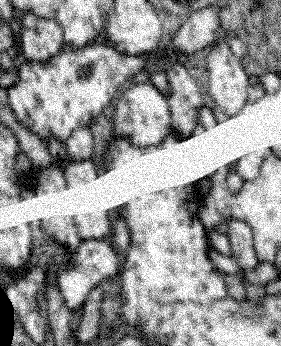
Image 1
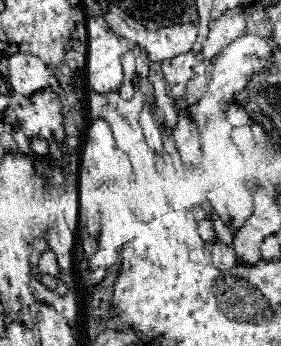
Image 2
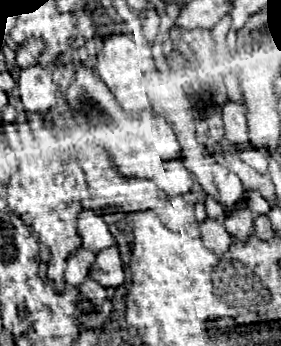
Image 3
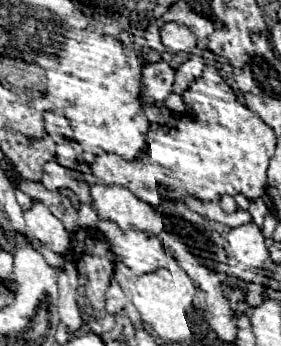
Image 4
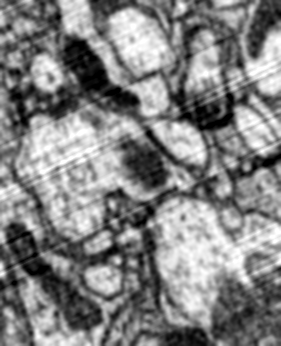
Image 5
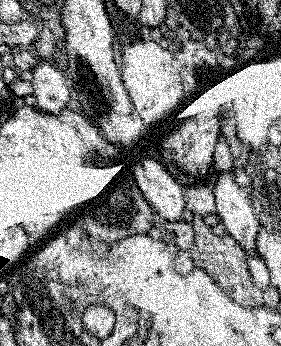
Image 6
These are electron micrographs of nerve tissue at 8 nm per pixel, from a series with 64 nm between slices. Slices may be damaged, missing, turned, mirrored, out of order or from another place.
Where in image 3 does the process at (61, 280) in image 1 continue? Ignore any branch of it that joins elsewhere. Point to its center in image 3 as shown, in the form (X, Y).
(108, 271)

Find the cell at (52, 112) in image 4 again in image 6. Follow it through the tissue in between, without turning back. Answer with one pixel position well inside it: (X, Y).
(184, 263)

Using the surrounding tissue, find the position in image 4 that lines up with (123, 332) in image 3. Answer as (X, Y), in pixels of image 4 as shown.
(135, 17)

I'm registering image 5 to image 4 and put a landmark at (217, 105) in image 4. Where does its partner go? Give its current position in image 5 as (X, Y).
(68, 212)

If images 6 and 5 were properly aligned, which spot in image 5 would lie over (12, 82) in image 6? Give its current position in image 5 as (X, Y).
(15, 87)

